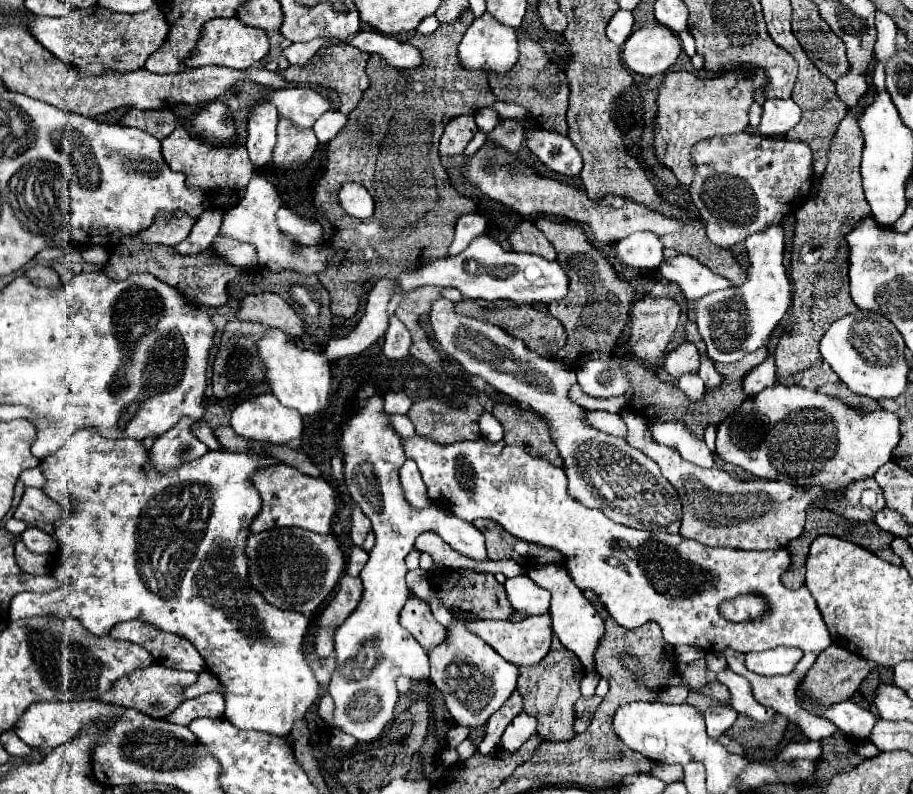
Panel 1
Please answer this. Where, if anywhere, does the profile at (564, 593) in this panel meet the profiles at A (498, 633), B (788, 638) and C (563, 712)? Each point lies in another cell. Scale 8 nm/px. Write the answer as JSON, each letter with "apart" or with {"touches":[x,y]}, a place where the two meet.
{"A":{"touches":[551,622]},"B":{"touches":[571,578]},"C":{"touches":[570,651]}}

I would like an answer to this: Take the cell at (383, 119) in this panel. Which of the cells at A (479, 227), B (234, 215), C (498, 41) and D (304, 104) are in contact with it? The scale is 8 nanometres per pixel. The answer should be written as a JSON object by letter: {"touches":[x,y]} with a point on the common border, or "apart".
{"A":{"touches":[454,228]},"B":{"touches":[328,258]},"C":{"touches":[457,52]},"D":"apart"}

